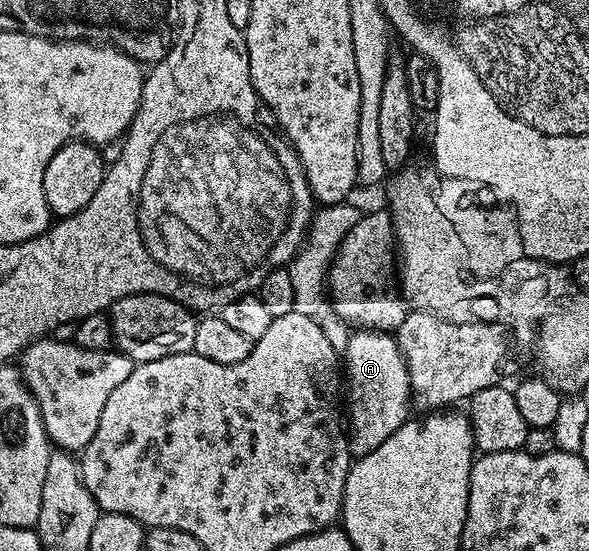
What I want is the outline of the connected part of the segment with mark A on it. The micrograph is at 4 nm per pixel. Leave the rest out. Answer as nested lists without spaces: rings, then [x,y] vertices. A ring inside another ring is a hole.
[[[360,329],[344,347],[344,385],[349,449],[353,458],[367,456],[409,418],[410,374],[397,340],[389,332]]]

